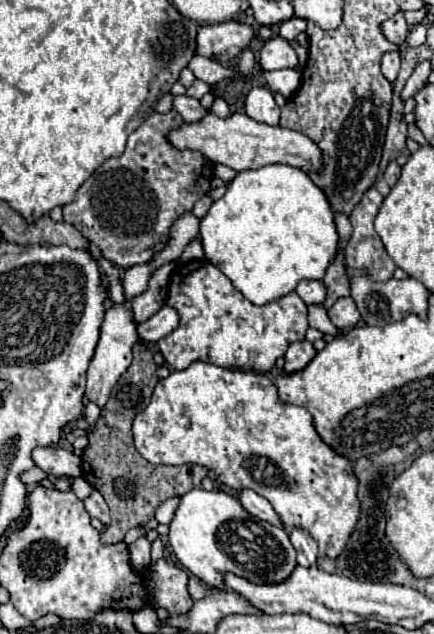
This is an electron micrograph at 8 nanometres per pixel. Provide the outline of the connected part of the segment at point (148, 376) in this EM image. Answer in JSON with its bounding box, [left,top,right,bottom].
[82,345,208,545]

